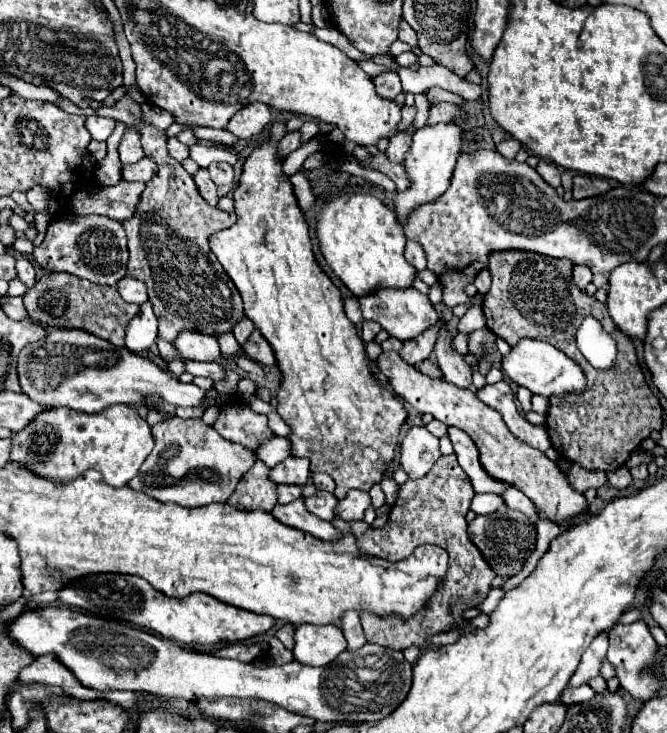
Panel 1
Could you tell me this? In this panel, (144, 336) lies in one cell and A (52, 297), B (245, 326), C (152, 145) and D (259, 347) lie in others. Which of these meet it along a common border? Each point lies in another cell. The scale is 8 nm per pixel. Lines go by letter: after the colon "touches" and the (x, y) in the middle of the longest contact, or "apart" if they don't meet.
A: touches (128, 325)
B: apart
C: touches (154, 316)
D: apart

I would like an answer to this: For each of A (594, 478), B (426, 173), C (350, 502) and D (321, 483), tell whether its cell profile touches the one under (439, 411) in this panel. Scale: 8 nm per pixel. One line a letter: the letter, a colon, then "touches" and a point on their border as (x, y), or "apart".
A: touches (571, 486)
B: apart
C: apart
D: apart

